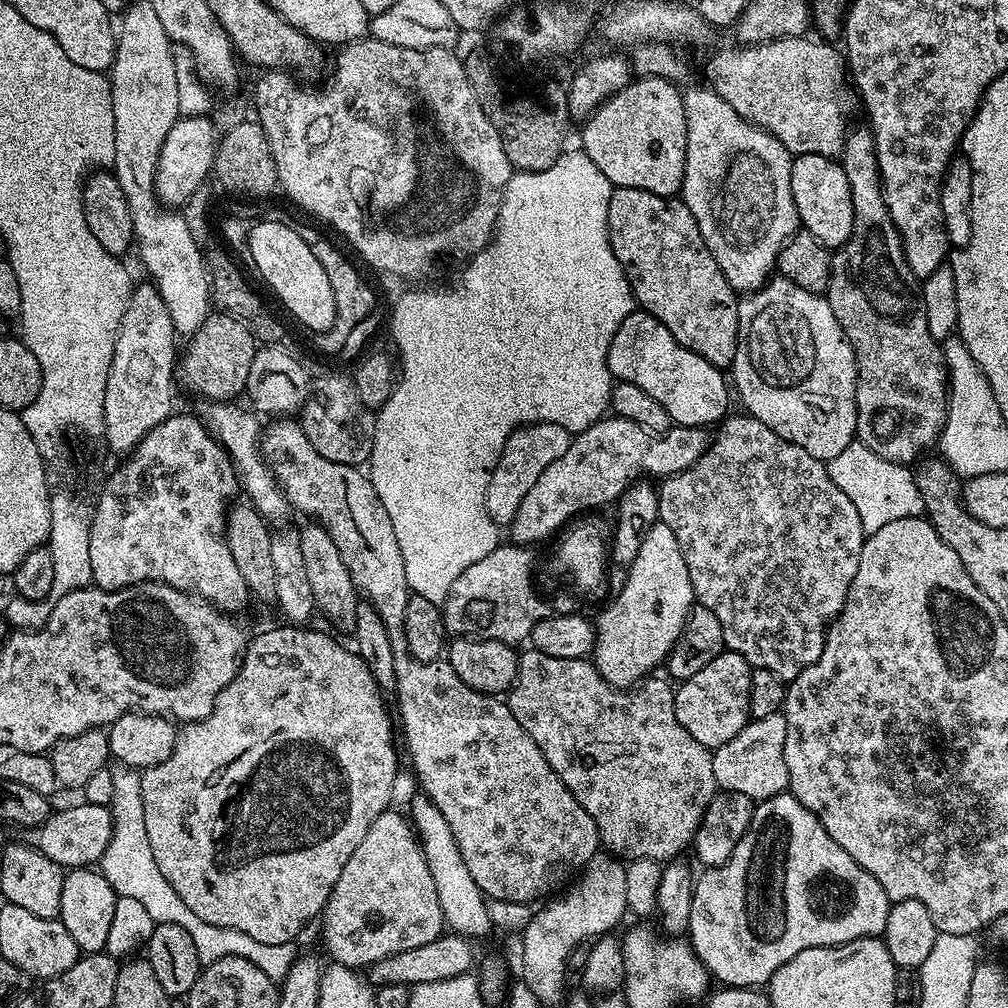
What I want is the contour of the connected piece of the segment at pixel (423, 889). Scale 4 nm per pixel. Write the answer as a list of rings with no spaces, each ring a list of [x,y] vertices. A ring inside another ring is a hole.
[[[395,810],[378,814],[374,822],[370,822],[370,830],[366,830],[366,838],[358,842],[358,850],[350,854],[350,862],[342,870],[334,890],[324,905],[324,944],[328,947],[331,959],[338,964],[357,970],[371,966],[402,950],[414,950],[414,946],[426,946],[426,942],[434,942],[445,931],[442,906],[438,902],[438,890],[434,886],[434,878],[430,878],[428,863],[424,857],[418,838],[412,826]]]

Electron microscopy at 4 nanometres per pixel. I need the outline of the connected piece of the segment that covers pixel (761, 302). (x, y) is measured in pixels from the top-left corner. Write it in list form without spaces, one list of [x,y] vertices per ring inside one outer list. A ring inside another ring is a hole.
[[[783,278],[769,279],[763,288],[739,301],[740,325],[736,353],[730,365],[734,388],[740,391],[747,415],[761,420],[778,438],[806,450],[825,462],[841,454],[857,439],[856,434],[856,355],[827,299],[807,292]]]

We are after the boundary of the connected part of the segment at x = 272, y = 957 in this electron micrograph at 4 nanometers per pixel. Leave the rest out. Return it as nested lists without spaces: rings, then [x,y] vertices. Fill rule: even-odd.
[[[123,766],[112,768],[114,778],[114,794],[112,795],[112,841],[102,854],[98,865],[99,871],[110,882],[117,897],[125,896],[142,902],[144,909],[156,924],[173,924],[182,926],[190,938],[194,938],[194,950],[198,950],[201,965],[218,962],[218,958],[246,958],[246,962],[254,962],[266,978],[282,982],[290,970],[290,966],[298,955],[297,945],[267,944],[250,938],[250,934],[242,934],[242,930],[233,928],[219,928],[194,914],[182,898],[166,882],[162,870],[158,870],[158,862],[154,862],[154,854],[150,850],[150,838],[146,834],[146,818],[142,806],[142,786],[140,785],[140,772]]]

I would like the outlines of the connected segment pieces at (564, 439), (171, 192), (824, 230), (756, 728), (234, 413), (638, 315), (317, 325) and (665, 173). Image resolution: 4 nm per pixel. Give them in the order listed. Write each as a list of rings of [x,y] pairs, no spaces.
[[[533,422],[513,432],[494,466],[486,490],[486,510],[495,524],[511,525],[514,514],[518,514],[518,506],[522,506],[522,498],[526,498],[527,492],[530,491],[530,486],[538,482],[542,470],[546,470],[550,462],[566,454],[572,437],[573,433],[567,432],[562,426],[539,422]]]
[[[207,115],[183,116],[170,126],[170,134],[166,134],[166,142],[162,142],[162,150],[158,154],[156,167],[156,198],[165,206],[184,206],[192,199],[192,195],[201,191],[203,182],[213,171],[216,163],[216,146],[218,131],[211,124]]]
[[[802,154],[792,161],[790,190],[794,198],[796,215],[803,231],[814,234],[829,250],[841,248],[852,236],[854,206],[850,182],[839,159],[822,154]]]
[[[777,714],[748,723],[730,742],[712,752],[712,765],[717,789],[746,794],[754,802],[781,795],[788,787],[788,771],[784,747],[786,746],[786,718]]]
[[[212,402],[208,409],[202,413],[202,419],[208,426],[208,431],[220,441],[220,445],[232,460],[236,468],[237,477],[242,485],[243,495],[250,501],[253,508],[264,517],[265,521],[280,520],[287,512],[290,505],[280,489],[280,483],[273,476],[264,461],[262,451],[262,424],[259,424],[257,413],[252,410],[243,412],[236,402]]]
[[[634,310],[622,326],[618,326],[610,342],[608,368],[617,381],[639,386],[654,398],[654,402],[662,402],[669,421],[677,425],[686,428],[715,425],[723,421],[729,411],[730,384],[725,373],[706,358],[681,346],[674,334],[670,334],[670,330],[666,330],[666,326],[649,312]]]
[[[264,220],[255,225],[256,233],[252,236],[253,251],[258,253],[258,262],[254,265],[255,271],[272,287],[272,292],[284,303],[284,308],[300,324],[305,324],[312,334],[323,334],[334,326],[334,290],[330,290],[330,278],[326,278],[326,270],[314,258],[311,243],[303,240],[294,229],[280,220]]]
[[[645,74],[641,80],[633,79],[622,90],[618,90],[612,96],[609,96],[587,120],[583,121],[582,128],[584,133],[581,134],[582,151],[588,155],[590,162],[594,162],[594,166],[598,166],[598,170],[602,170],[602,174],[606,174],[608,181],[617,188],[637,188],[638,190],[646,190],[653,192],[659,196],[669,198],[675,197],[684,186],[684,167],[686,166],[686,110],[684,109],[684,97],[681,89],[676,89],[677,85],[671,80],[665,80],[663,76],[654,76]]]

